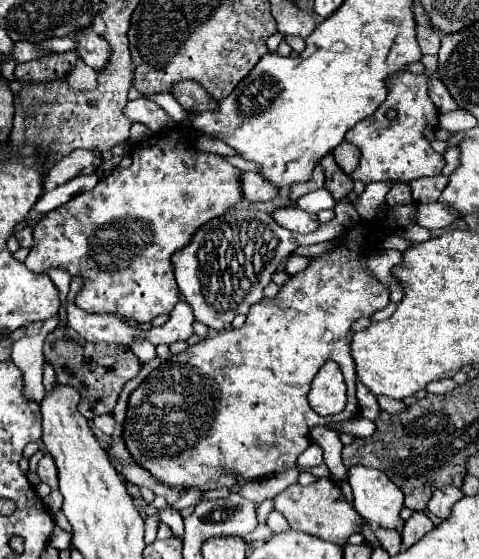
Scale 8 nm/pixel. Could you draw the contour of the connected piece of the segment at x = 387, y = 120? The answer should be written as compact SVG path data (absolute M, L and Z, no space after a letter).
M397 71L395 75L389 75L387 81L387 99L381 103L381 107L369 117L357 123L357 127L349 129L345 133L345 141L355 145L361 151L361 159L357 169L351 173L353 181L361 181L363 185L373 183L373 181L413 181L425 175L439 175L445 161L443 155L435 153L431 143L425 139L427 131L437 131L439 129L439 111L433 105L429 97L429 81L433 75L429 73L411 73L411 71Z

